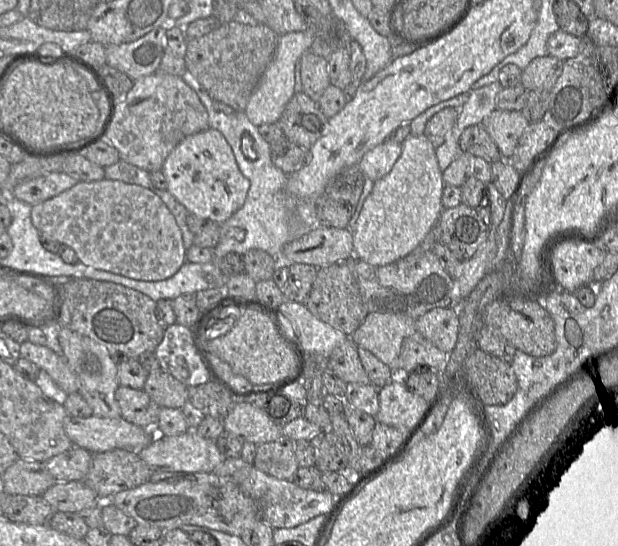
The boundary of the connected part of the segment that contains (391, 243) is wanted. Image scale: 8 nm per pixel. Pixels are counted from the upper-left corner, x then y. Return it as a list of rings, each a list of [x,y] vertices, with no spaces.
[[[409,135],[392,170],[374,182],[357,219],[353,239],[353,255],[373,267],[382,267],[406,257],[432,231],[443,210],[444,182],[435,148],[424,135]]]

